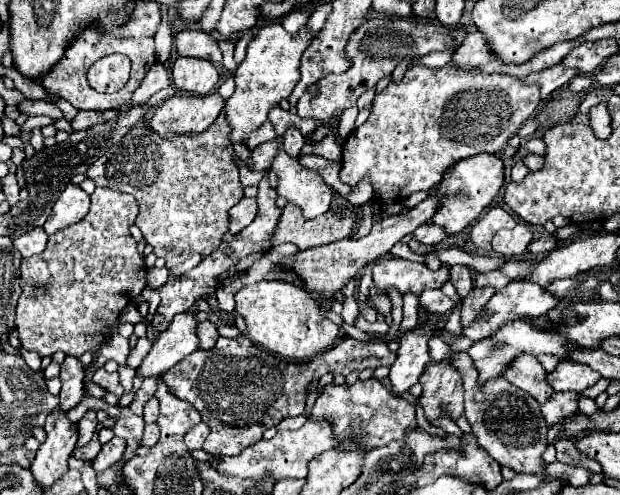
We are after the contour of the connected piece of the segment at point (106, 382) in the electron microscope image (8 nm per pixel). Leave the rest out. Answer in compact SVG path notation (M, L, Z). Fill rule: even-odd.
M104 367L96 369L96 373L94 373L92 381L94 381L94 383L98 383L102 389L106 389L106 391L114 393L114 395L118 395L118 391L122 391L122 385L118 383L118 373L106 373L106 371L104 371Z

